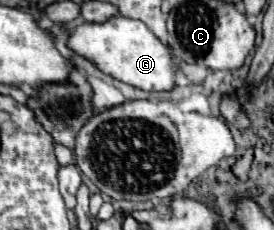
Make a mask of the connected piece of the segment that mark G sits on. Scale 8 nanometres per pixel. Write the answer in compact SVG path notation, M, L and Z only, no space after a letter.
M114 16L104 24L82 24L70 28L68 46L92 60L96 68L114 76L120 82L132 84L146 92L172 92L176 88L176 60L168 44L164 44L158 36L154 36L146 24L140 20Z

